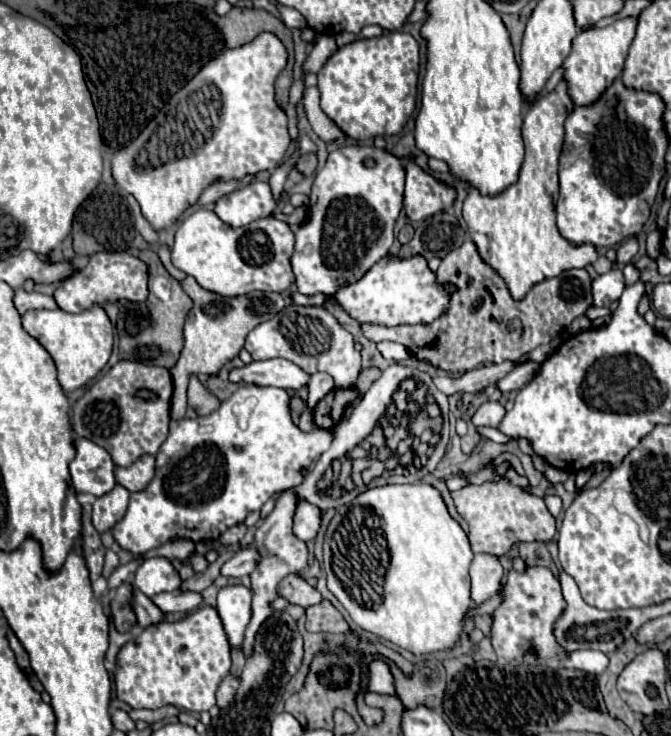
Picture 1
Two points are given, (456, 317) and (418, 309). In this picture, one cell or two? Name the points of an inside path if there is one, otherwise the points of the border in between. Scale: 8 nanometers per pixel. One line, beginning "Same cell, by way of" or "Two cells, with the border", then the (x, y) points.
Two cells, with the border (396, 326), (429, 325), (435, 320), (442, 318), (445, 316), (446, 311), (449, 311), (450, 299), (457, 289)

